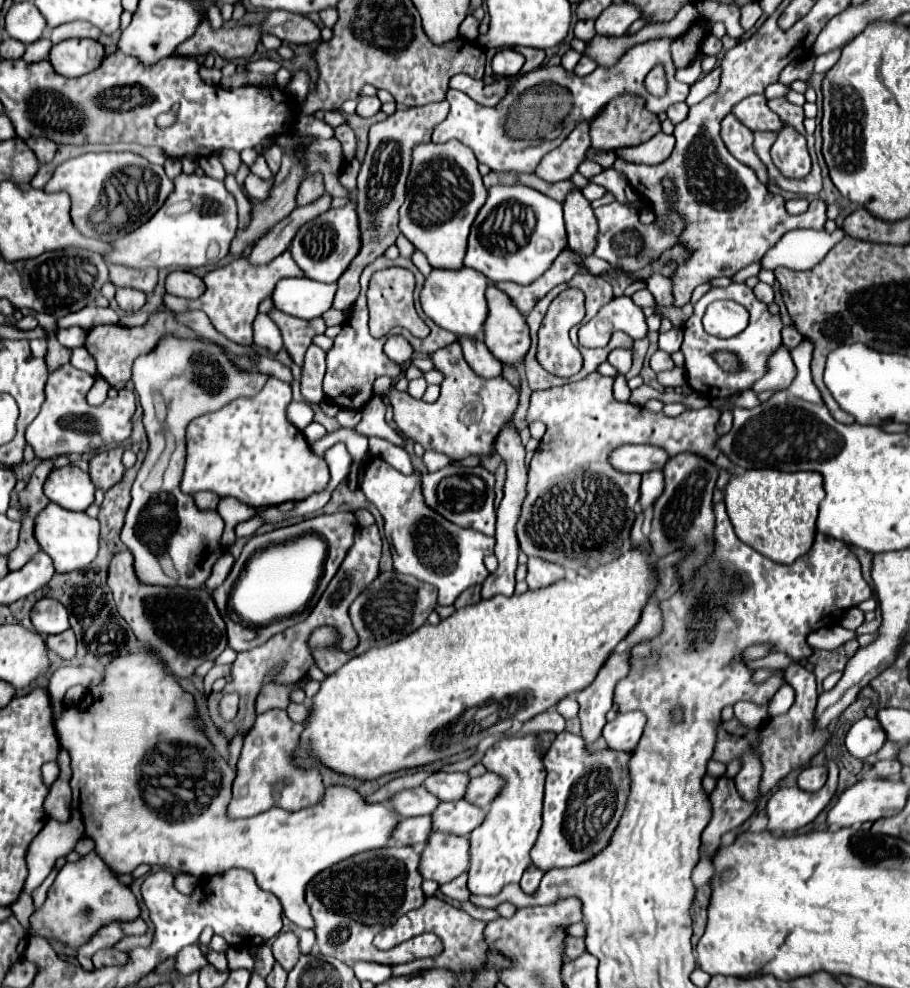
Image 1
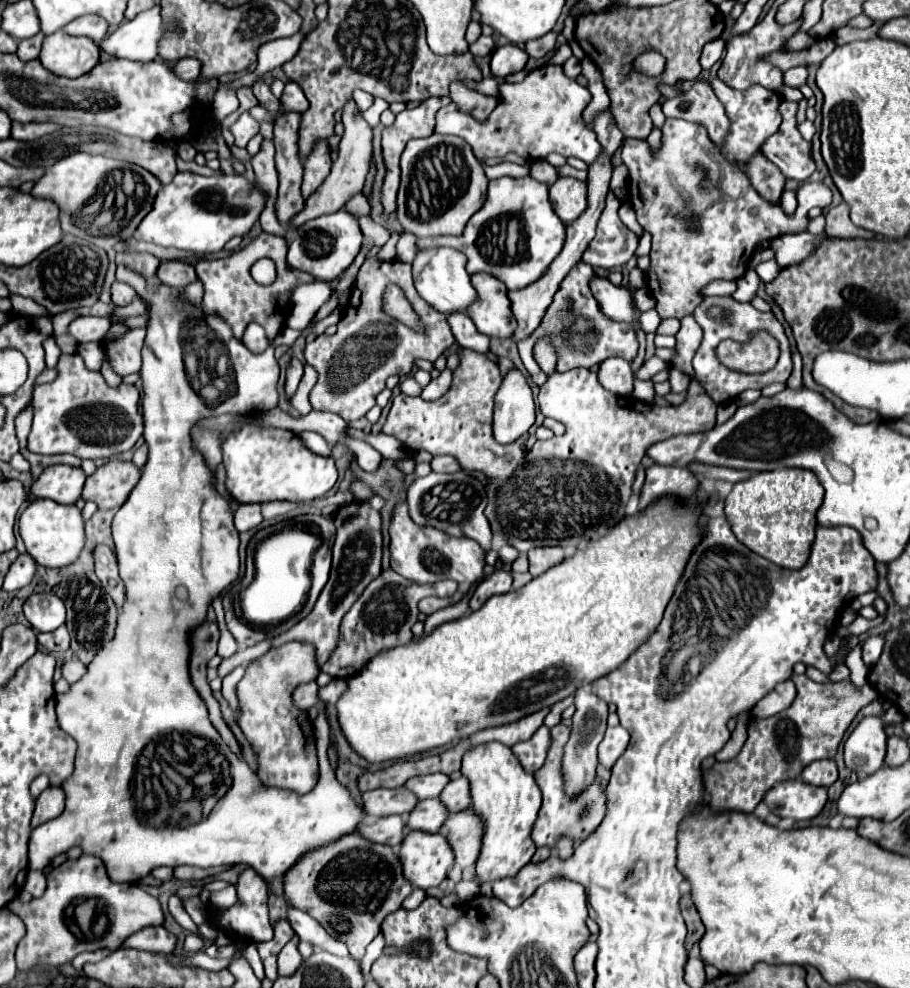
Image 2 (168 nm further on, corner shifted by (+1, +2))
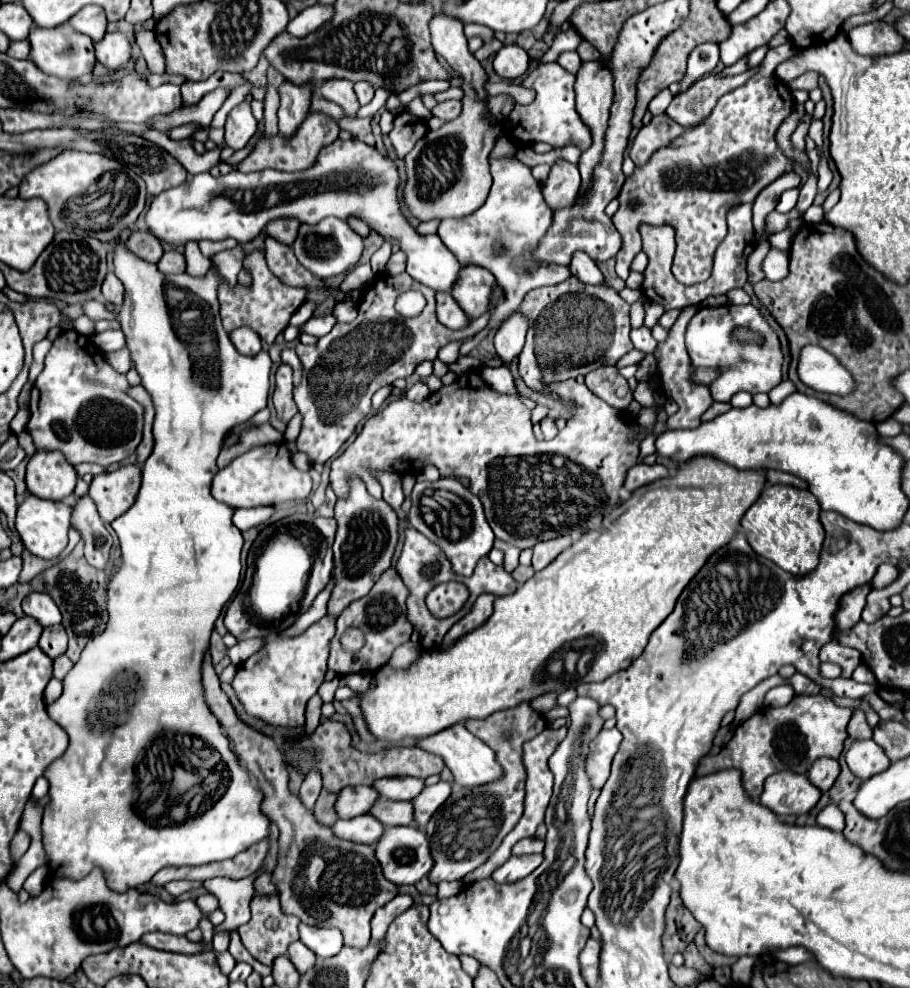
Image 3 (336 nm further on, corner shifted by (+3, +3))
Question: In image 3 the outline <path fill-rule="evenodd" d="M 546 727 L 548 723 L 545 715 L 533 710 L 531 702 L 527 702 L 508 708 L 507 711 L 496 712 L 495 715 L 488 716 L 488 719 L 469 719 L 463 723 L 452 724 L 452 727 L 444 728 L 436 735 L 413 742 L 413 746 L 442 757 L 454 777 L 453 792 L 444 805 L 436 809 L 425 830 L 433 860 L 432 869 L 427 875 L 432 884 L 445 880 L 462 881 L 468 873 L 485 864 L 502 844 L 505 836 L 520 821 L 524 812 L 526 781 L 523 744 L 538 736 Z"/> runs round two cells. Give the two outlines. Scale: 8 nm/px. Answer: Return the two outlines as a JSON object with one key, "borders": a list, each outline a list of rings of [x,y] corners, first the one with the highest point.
{"borders":[[[[531,702],[521,703],[515,708],[508,708],[507,711],[496,712],[488,716],[488,719],[469,719],[463,722],[464,726],[472,735],[482,740],[484,744],[494,751],[496,762],[503,769],[500,779],[492,783],[486,783],[481,787],[457,787],[453,786],[453,792],[444,805],[436,809],[436,812],[427,822],[425,834],[429,842],[430,853],[433,860],[432,869],[428,872],[428,880],[432,884],[439,884],[442,881],[462,881],[468,873],[473,872],[494,854],[495,850],[502,844],[505,836],[513,830],[524,812],[525,781],[526,771],[523,766],[523,744],[532,740],[548,727],[545,715],[532,709]]],[[[463,723],[452,724],[452,727],[440,730],[436,735],[428,736],[427,739],[419,739],[413,742],[413,746],[420,747],[425,752],[442,757],[442,761],[449,768],[454,777],[453,784],[457,787],[481,787],[486,783],[492,783],[500,779],[503,769],[496,762],[496,756],[488,745],[472,735]]]]}

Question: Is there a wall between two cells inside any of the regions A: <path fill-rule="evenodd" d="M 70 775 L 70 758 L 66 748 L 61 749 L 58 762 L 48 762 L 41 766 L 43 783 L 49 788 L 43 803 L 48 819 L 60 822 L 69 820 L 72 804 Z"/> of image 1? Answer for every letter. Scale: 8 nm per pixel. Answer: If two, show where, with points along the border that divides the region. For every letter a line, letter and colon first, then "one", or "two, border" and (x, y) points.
A: two, border (58, 762), (59, 774), (49, 788)

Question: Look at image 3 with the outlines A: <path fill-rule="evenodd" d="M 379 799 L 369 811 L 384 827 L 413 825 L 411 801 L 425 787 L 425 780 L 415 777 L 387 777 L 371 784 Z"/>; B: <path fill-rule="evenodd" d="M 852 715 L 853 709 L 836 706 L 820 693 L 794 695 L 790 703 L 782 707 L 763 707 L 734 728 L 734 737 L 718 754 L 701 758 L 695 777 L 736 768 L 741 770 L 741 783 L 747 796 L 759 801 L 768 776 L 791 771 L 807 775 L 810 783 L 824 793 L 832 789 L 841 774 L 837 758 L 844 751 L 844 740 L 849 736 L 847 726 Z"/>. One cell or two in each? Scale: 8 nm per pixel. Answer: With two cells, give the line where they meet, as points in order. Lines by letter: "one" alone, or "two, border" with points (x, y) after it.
A: two, border (379, 798), (395, 800), (410, 801)
B: two, border (836, 759), (826, 756), (819, 757), (807, 769), (807, 774)

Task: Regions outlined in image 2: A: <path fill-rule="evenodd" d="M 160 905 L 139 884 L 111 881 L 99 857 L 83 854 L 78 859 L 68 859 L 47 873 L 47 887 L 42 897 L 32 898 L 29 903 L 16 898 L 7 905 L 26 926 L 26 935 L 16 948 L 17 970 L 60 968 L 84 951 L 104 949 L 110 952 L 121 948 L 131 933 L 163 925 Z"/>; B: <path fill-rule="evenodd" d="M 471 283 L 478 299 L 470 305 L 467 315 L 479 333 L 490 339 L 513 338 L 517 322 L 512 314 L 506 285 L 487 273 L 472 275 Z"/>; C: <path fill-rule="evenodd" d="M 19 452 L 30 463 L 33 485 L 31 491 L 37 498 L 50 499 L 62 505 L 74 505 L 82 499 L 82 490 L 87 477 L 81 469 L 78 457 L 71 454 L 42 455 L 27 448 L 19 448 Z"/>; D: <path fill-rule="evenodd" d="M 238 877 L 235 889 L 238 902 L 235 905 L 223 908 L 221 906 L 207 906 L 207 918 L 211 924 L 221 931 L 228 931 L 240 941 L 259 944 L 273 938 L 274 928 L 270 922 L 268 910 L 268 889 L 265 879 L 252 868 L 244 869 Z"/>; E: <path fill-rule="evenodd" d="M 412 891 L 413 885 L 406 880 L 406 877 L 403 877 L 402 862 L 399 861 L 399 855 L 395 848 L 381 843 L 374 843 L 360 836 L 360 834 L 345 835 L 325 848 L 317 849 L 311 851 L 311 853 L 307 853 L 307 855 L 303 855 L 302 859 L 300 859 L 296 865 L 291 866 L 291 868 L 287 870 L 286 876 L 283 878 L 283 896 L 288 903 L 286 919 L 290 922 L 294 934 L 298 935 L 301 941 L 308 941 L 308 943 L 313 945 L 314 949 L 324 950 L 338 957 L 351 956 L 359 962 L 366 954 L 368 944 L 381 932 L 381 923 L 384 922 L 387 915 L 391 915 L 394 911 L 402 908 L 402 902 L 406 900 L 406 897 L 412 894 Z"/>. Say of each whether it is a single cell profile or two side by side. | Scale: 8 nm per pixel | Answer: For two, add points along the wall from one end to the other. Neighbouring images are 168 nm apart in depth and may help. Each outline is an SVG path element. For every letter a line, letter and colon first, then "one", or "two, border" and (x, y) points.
A: one
B: one
C: two, border (80, 467), (70, 463), (50, 464), (33, 484)
D: one
E: two, border (288, 904), (309, 914), (331, 936), (340, 940), (346, 946), (349, 955)

